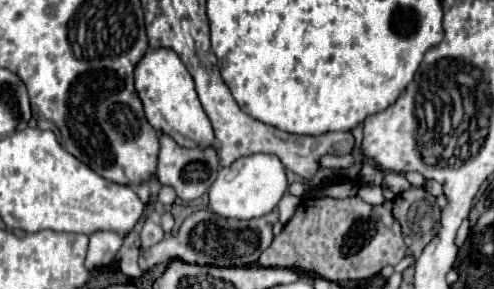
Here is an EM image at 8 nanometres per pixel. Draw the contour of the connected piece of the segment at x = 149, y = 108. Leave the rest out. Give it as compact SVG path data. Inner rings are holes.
M158 48L148 52L134 70L136 76L136 92L144 104L146 118L152 128L168 134L176 144L184 148L210 148L214 146L214 130L208 114L204 112L194 80L176 52L168 48Z

